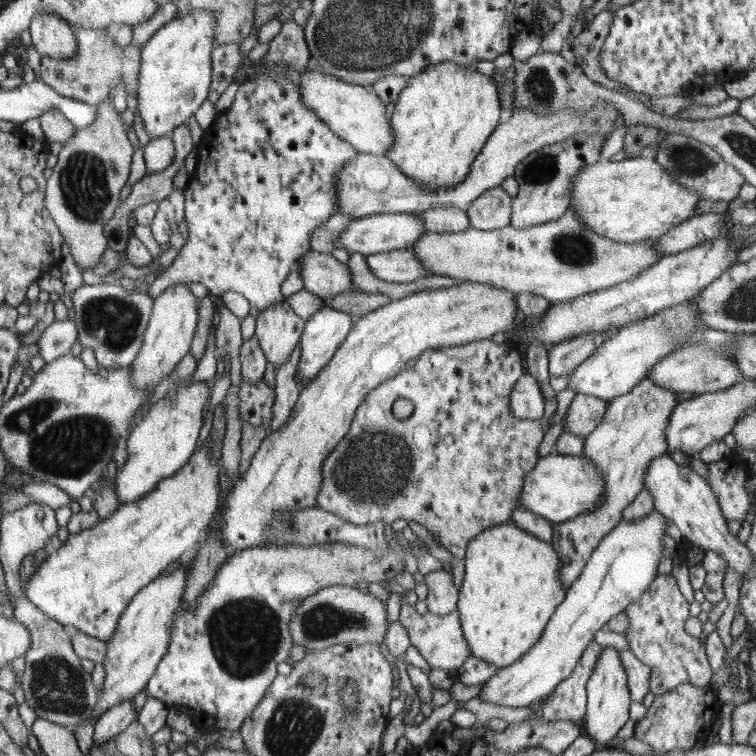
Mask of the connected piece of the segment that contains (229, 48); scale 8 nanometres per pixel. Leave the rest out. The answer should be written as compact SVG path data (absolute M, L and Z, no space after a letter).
M238 42L215 46L215 50L212 51L212 84L208 100L214 106L220 95L232 84L234 73L238 70L243 56Z

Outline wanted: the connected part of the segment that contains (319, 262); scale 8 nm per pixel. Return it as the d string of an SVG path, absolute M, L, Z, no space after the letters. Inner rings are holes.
M308 250L298 263L304 289L328 300L342 292L356 291L350 266L341 264L331 254Z

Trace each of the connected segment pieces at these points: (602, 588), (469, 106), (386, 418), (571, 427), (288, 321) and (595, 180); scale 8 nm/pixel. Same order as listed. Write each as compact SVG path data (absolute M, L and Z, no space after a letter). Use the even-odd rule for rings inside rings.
M652 510L648 516L636 522L626 522L623 520L614 531L606 536L599 543L599 546L592 552L586 566L583 568L579 578L571 584L567 590L567 596L559 604L558 610L552 615L546 630L543 632L539 642L527 652L523 658L516 660L510 666L500 668L488 681L481 684L478 699L493 706L507 706L510 708L527 707L536 703L546 696L549 696L565 679L575 671L575 666L579 663L583 652L594 639L594 634L611 622L611 619L622 613L626 607L631 606L651 588L651 584L658 578L658 564L664 549L664 538L666 534L665 526L670 521L662 512Z
M443 62L434 64L422 71L419 75L408 78L406 87L400 91L400 95L395 100L394 111L391 116L392 129L396 134L396 144L392 146L392 150L388 150L387 157L395 161L395 164L399 168L410 176L412 180L420 182L420 186L428 188L428 191L437 192L438 188L448 188L452 186L458 186L463 183L464 179L471 172L471 164L478 158L480 151L483 150L487 144L487 140L491 138L496 130L496 122L500 120L500 102L498 102L498 94L496 94L496 86L492 82L492 78L488 78L488 75L481 74L475 69L474 65L464 66L460 64L454 64L454 62Z
M484 339L464 345L424 351L422 355L418 356L413 368L404 368L396 376L379 384L374 391L367 395L362 406L359 407L346 438L325 460L322 470L323 490L320 490L319 502L316 503L316 507L335 513L336 516L340 516L352 524L366 525L376 522L392 524L398 518L416 522L416 524L424 526L433 536L438 536L442 542L441 546L446 548L454 558L464 557L467 552L467 543L470 543L487 528L511 521L512 515L518 507L520 495L523 494L524 479L539 462L540 456L537 450L546 428L544 428L543 419L524 420L512 413L512 390L514 390L516 382L523 378L522 370L524 368L522 368L522 360L516 354L516 350L510 350L506 343L495 344L491 339Z
M578 394L574 396L564 416L563 432L588 436L604 418L608 400L596 396Z
M287 299L262 310L255 320L254 336L268 364L278 370L295 358L294 352L304 332L305 322L294 312Z
M630 157L614 162L599 161L584 166L580 174L576 175L576 179L572 179L569 210L579 216L579 220L587 226L588 230L591 229L591 232L624 245L654 240L656 237L670 232L672 228L678 228L686 220L694 218L695 205L698 200L702 199L699 193L692 193L688 191L688 188L684 188L684 184L678 184L676 178L658 161Z

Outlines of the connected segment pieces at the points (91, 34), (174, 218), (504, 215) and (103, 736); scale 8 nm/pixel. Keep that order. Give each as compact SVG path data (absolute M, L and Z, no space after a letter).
M72 26L72 28L79 37L79 54L66 60L44 56L39 66L41 81L52 86L60 96L84 101L92 106L111 98L110 91L119 82L124 82L126 92L138 100L143 50L133 42L130 42L125 49L121 48L113 38L108 36L105 29L80 28L80 26Z
M182 189L173 192L159 203L155 219L150 228L154 239L161 246L167 246L172 233L178 230L180 222L185 220L185 196Z
M500 186L484 192L467 209L469 226L482 231L495 230L509 226L512 197Z
M131 699L110 708L97 719L94 724L93 746L98 747L109 742L136 721L137 713L134 712L132 701Z

